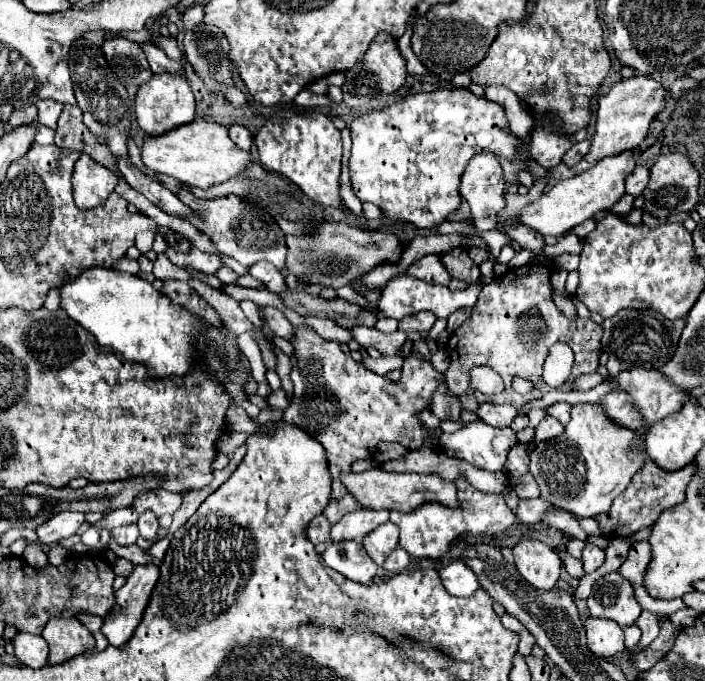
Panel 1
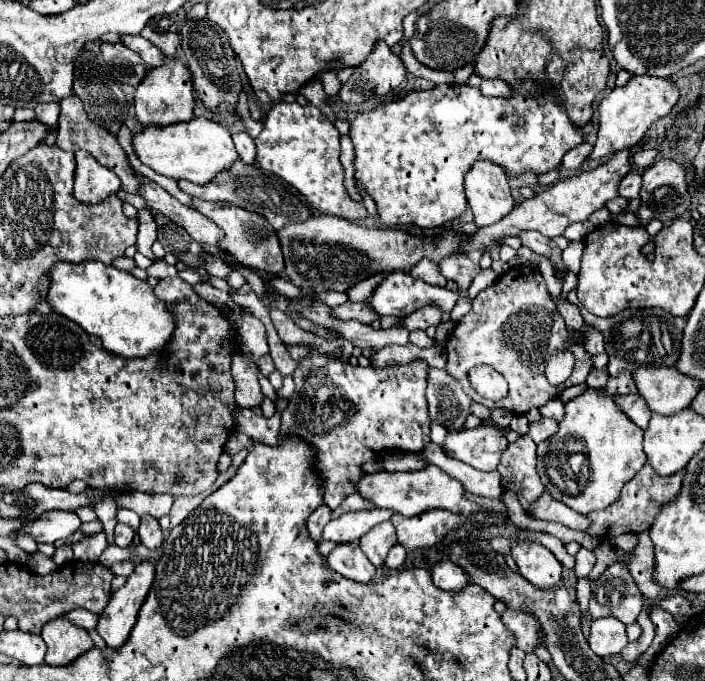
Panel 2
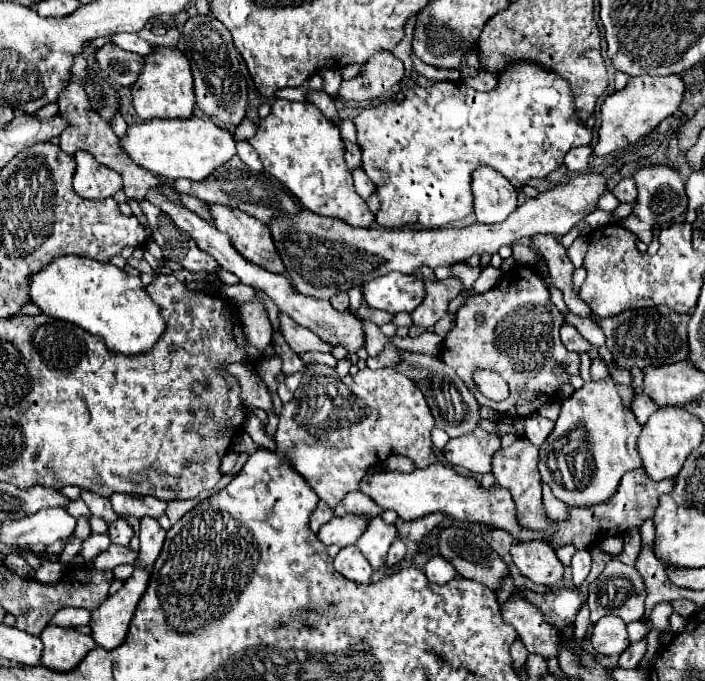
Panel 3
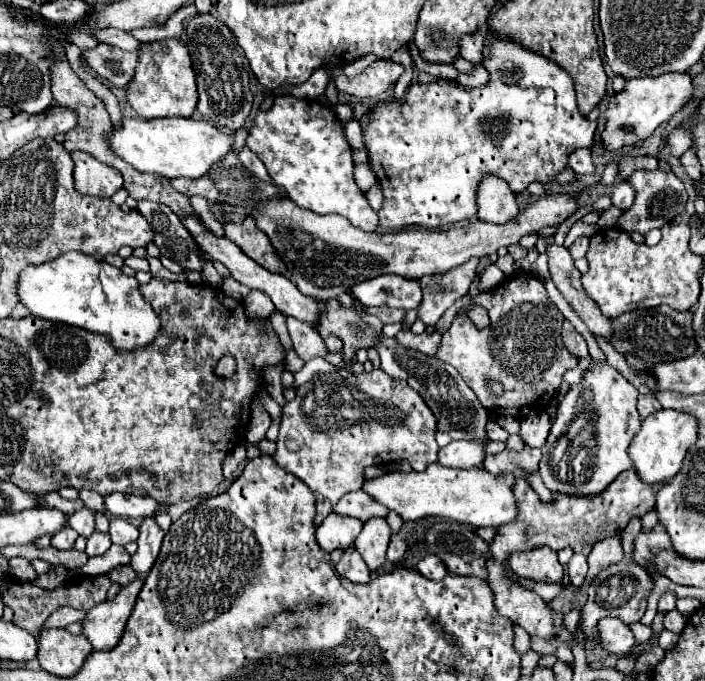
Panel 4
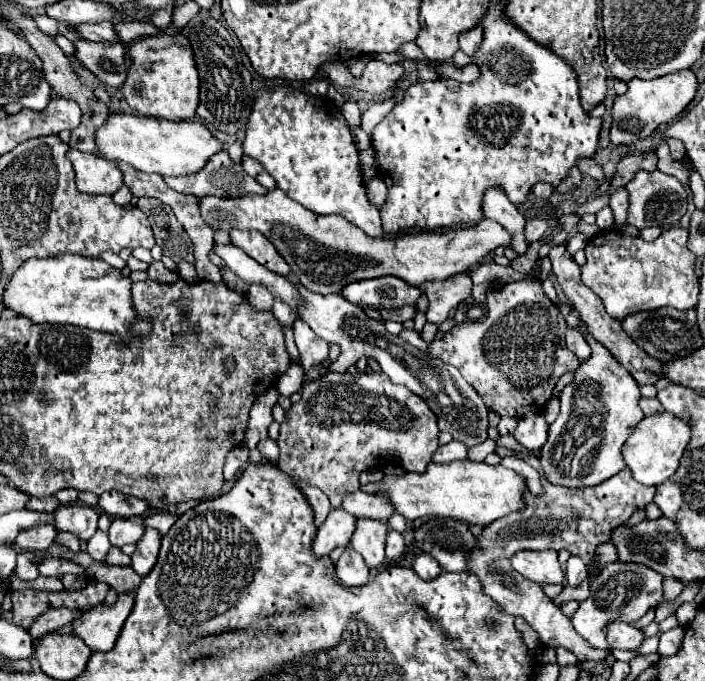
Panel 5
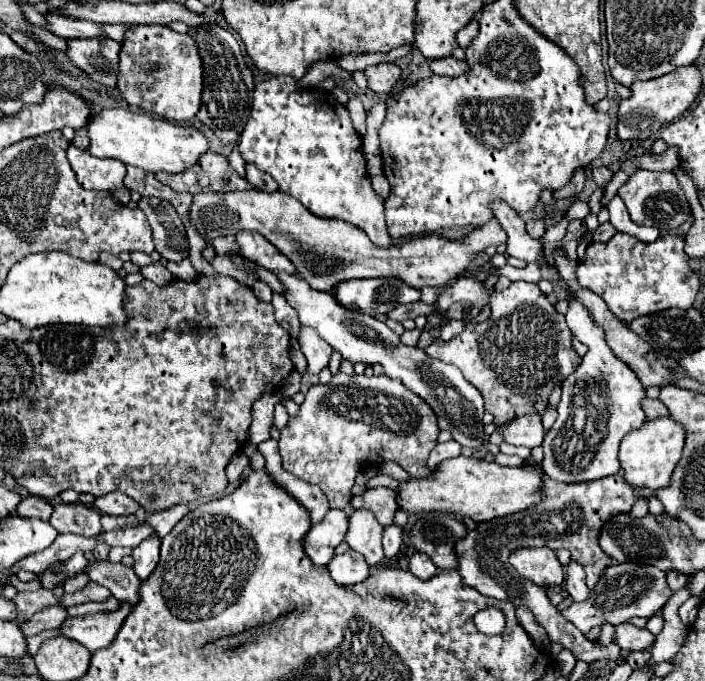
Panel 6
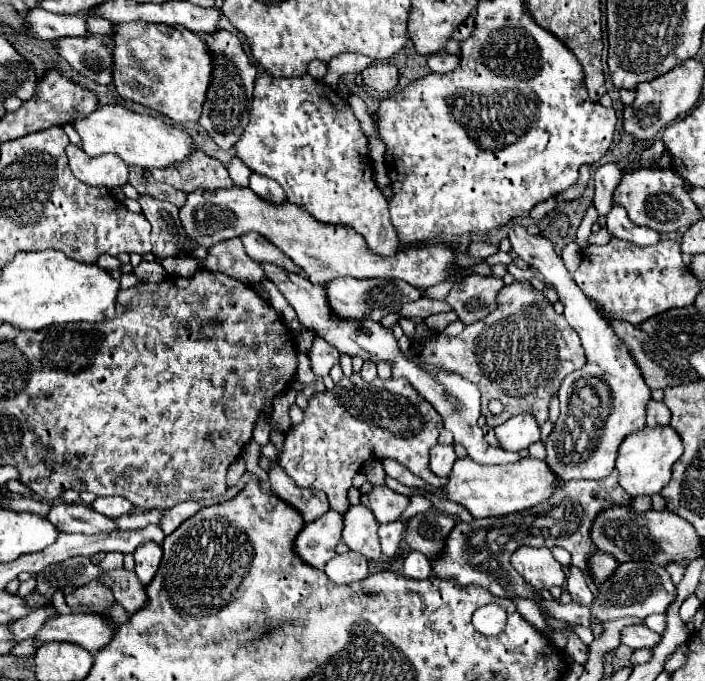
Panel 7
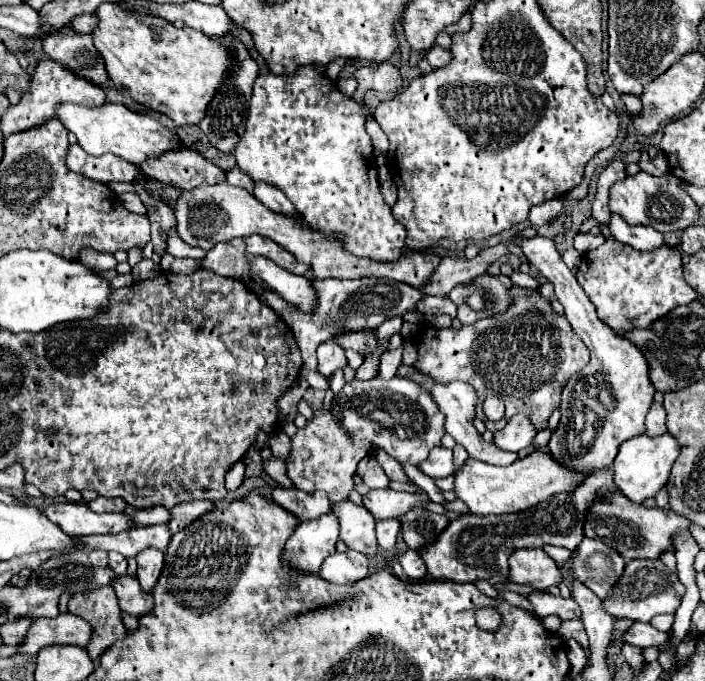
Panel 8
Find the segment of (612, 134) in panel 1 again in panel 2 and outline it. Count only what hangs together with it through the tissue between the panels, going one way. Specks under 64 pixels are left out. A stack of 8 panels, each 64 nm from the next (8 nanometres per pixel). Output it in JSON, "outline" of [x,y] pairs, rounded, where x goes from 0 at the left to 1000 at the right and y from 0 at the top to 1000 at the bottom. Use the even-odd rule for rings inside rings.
{"outline":[[[896,112],[885,126],[868,129],[868,135],[851,150],[848,206],[834,232],[854,235],[871,223],[899,217],[913,203],[919,188],[953,162],[953,156],[962,150],[962,141],[965,135],[956,126],[956,120],[945,115],[925,115],[925,112]]]}

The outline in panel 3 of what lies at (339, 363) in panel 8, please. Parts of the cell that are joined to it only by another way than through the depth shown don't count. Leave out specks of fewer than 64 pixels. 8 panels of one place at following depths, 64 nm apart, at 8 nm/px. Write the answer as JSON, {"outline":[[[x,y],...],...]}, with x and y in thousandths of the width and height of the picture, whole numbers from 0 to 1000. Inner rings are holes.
{"outline":[[[400,458],[394,461],[394,467],[397,467],[397,490],[417,517],[426,520],[426,517],[437,517],[437,514],[448,514],[448,517],[471,514],[471,508],[465,502],[454,499],[454,493],[448,493],[443,485],[420,476],[414,467],[403,464]]]}

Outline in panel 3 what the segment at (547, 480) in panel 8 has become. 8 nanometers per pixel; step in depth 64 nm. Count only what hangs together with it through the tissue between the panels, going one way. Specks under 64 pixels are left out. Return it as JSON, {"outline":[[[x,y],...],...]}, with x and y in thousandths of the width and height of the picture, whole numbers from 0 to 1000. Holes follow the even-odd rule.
{"outline":[[[613,681],[599,690],[587,690],[582,696],[576,693],[533,693],[519,696],[511,708],[511,722],[525,728],[542,749],[562,749],[567,761],[573,764],[590,764],[613,752],[630,752],[644,764],[661,764],[661,767],[687,767],[698,769],[704,775],[721,778],[735,796],[752,796],[752,793],[769,793],[780,799],[777,784],[772,781],[755,781],[749,775],[740,775],[732,764],[732,743],[723,728],[723,722],[712,714],[701,714],[698,720],[681,717],[670,702],[658,702],[647,696],[638,687],[630,687],[627,681]]]}

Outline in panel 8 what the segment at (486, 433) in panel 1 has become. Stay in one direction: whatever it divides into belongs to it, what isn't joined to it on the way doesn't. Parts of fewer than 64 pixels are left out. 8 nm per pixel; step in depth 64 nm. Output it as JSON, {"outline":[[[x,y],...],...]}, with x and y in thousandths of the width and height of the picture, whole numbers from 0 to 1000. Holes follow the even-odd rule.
{"outline":[[[630,655],[613,658],[607,675],[596,684],[596,690],[610,702],[633,702],[644,696],[644,678],[641,678],[641,661]]]}

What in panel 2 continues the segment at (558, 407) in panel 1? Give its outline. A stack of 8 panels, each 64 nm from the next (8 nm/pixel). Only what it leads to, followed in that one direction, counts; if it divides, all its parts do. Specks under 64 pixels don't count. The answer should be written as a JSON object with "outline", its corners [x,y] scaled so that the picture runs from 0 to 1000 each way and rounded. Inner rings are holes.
{"outline":[[[783,584],[783,587],[777,587],[766,599],[766,608],[769,611],[777,611],[777,614],[789,614],[794,620],[794,617],[800,617],[800,590],[791,587],[791,584]]]}

